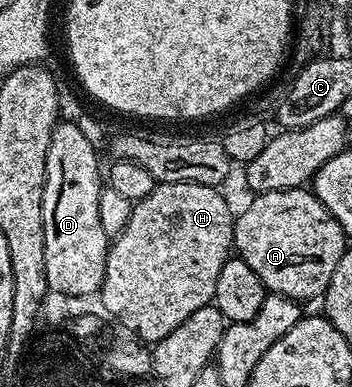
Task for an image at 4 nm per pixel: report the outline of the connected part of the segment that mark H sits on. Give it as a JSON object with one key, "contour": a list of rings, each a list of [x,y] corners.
{"contour":[[[196,183],[158,184],[153,189],[153,193],[149,193],[149,197],[138,200],[132,206],[129,225],[125,225],[125,229],[116,239],[110,240],[107,248],[107,260],[105,261],[105,277],[101,288],[103,307],[117,322],[124,323],[132,331],[130,332],[132,336],[138,337],[137,335],[140,335],[144,339],[140,339],[144,344],[154,345],[161,342],[165,337],[169,337],[169,333],[173,333],[173,329],[177,329],[177,325],[181,325],[181,321],[187,320],[193,313],[197,313],[197,309],[208,306],[214,300],[217,276],[221,273],[221,265],[225,265],[225,261],[232,258],[235,241],[233,210],[231,211],[226,197],[221,192],[222,190],[219,187],[197,185]]]}

